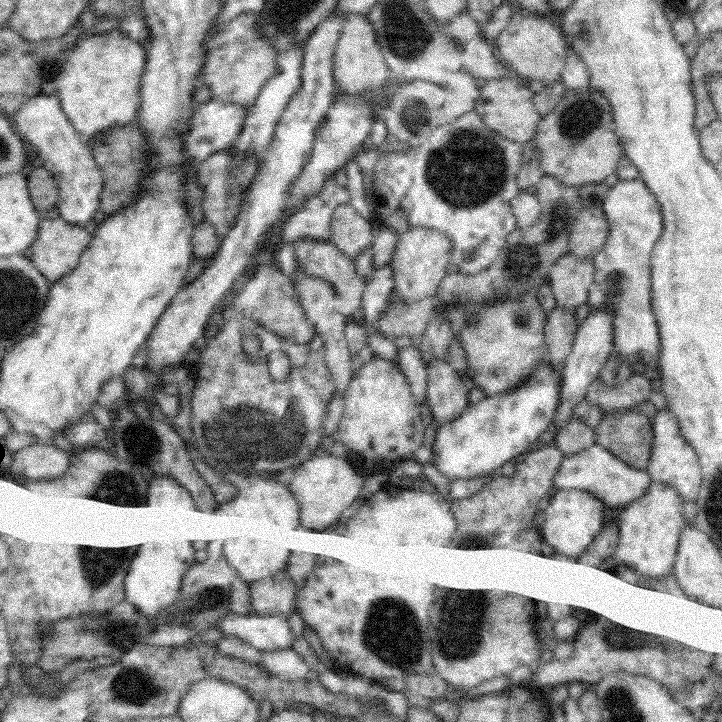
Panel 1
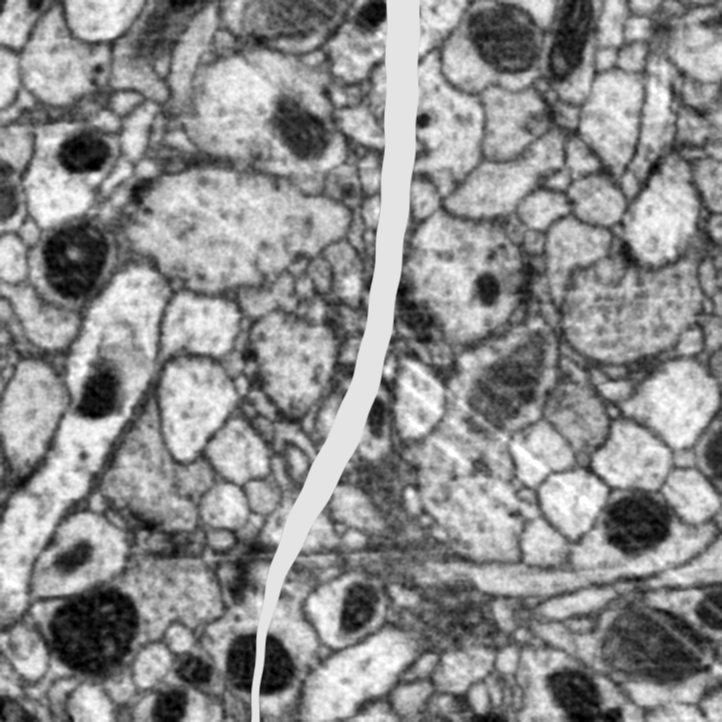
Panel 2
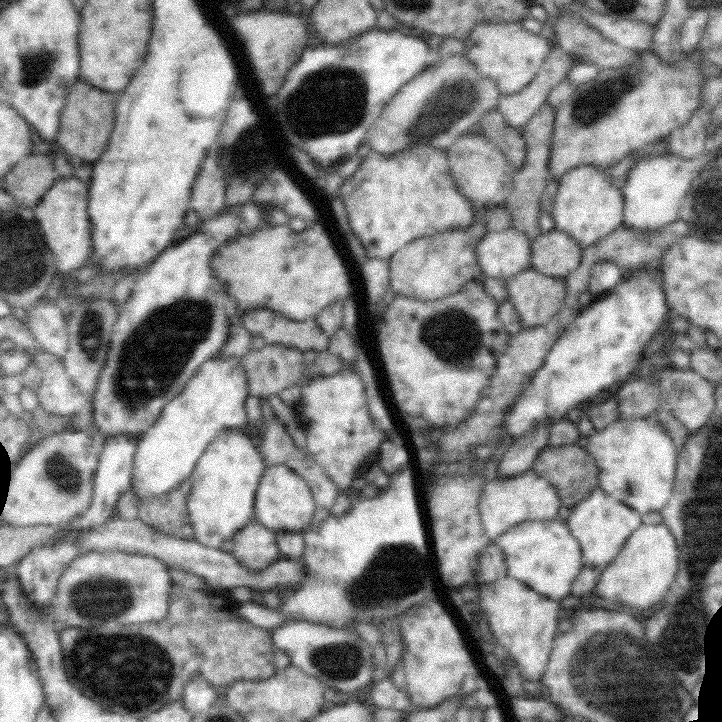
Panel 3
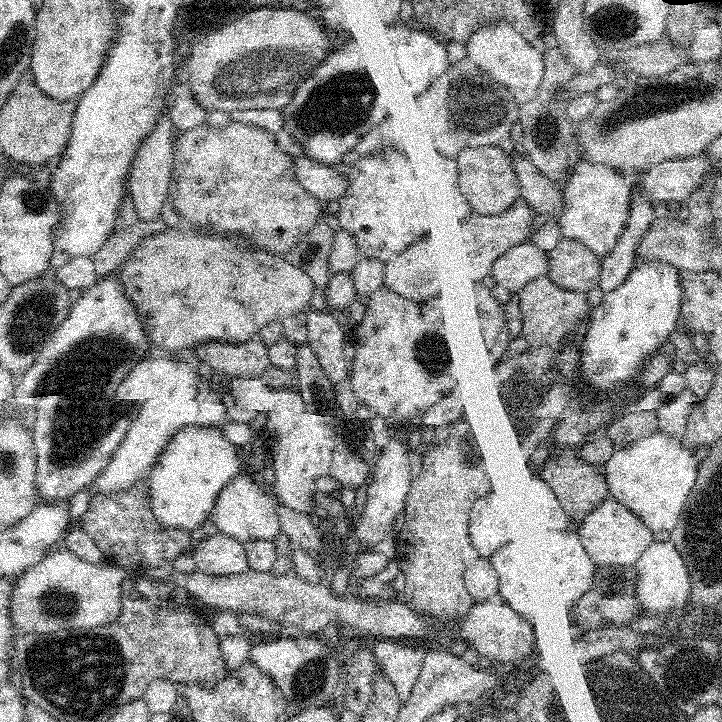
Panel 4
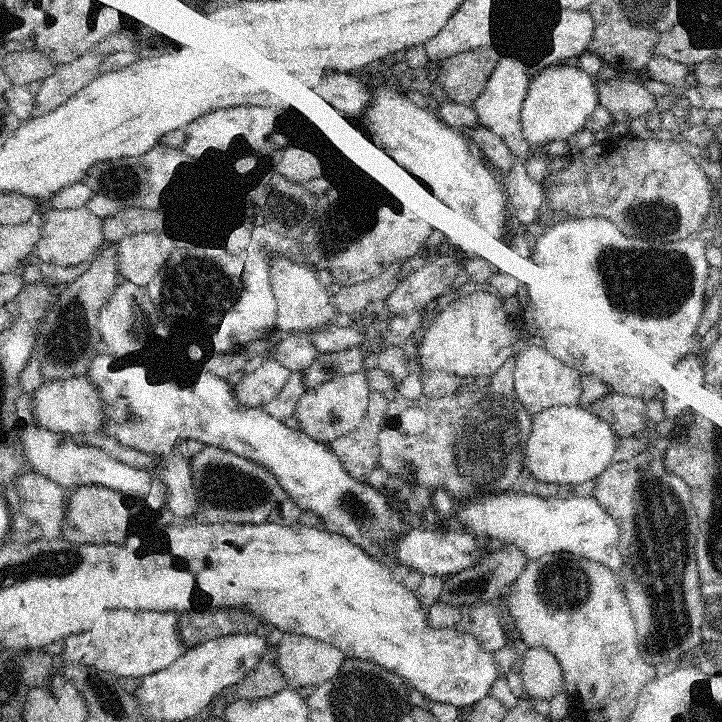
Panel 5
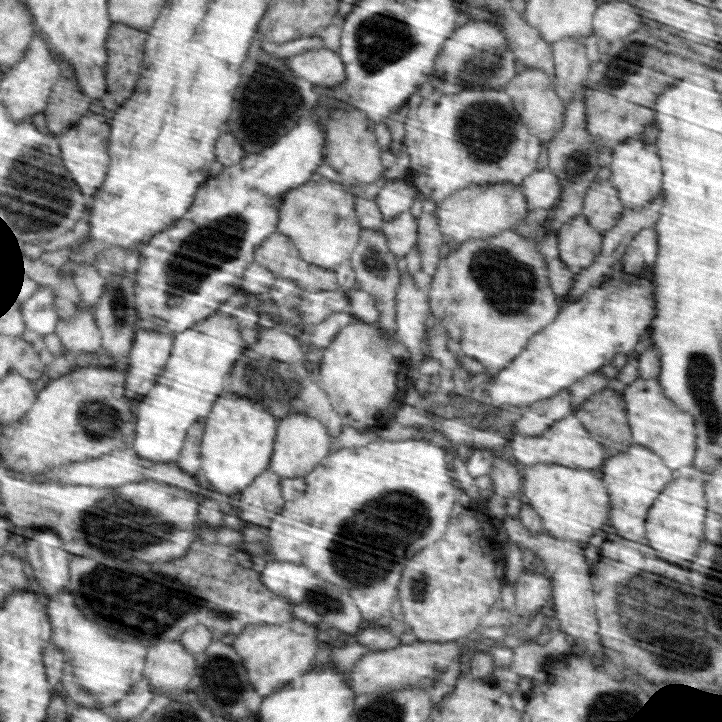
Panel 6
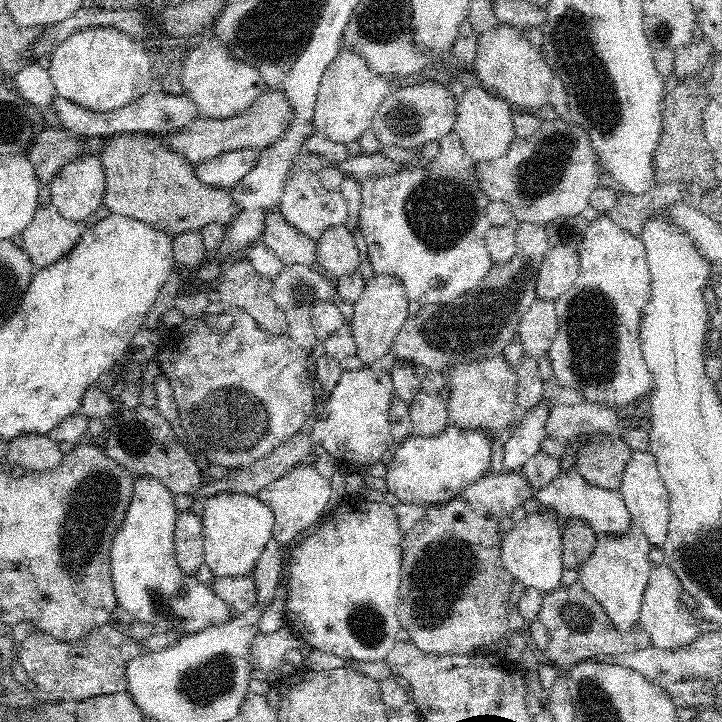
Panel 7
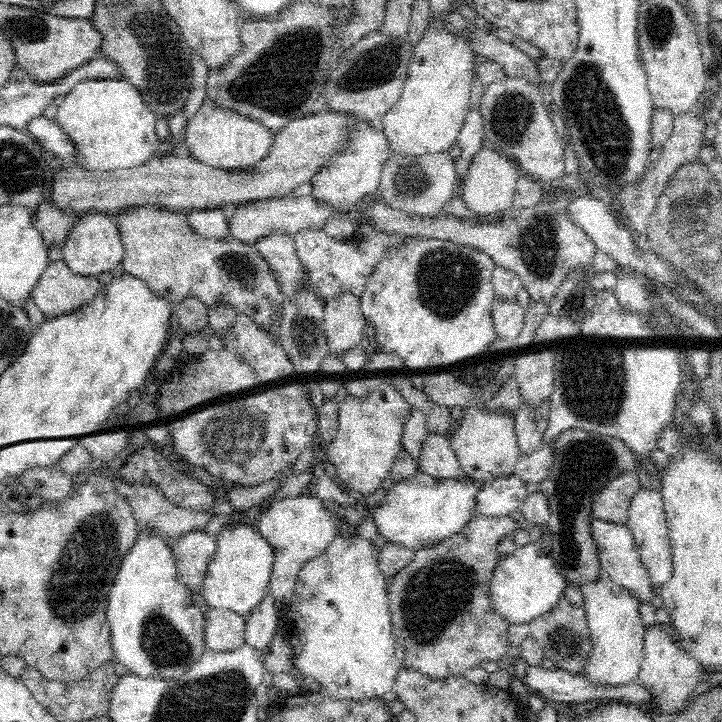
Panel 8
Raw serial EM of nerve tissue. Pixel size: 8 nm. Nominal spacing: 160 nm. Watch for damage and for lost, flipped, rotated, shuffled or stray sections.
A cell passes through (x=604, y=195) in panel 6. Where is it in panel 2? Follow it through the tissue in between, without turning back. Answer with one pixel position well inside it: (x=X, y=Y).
(x=597, y=200)

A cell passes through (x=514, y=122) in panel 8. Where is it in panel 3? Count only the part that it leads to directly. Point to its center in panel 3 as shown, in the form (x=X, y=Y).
(x=506, y=52)

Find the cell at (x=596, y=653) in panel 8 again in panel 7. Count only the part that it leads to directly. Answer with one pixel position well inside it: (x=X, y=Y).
(x=617, y=573)

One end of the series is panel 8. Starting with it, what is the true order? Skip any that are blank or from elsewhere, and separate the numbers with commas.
8, 7, 1, 5, 6, 3, 4, 2

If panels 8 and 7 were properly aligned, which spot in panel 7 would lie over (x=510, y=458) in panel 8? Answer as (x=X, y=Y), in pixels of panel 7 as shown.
(x=512, y=433)

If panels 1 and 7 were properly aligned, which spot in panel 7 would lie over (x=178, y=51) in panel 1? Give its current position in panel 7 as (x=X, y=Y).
(x=172, y=38)

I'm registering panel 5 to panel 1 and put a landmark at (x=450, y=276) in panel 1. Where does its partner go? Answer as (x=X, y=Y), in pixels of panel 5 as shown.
(x=337, y=282)

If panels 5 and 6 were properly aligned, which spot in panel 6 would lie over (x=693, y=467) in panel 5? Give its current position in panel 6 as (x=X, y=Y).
(x=193, y=579)

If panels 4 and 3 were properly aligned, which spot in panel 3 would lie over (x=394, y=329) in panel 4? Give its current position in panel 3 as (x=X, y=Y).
(x=409, y=308)

